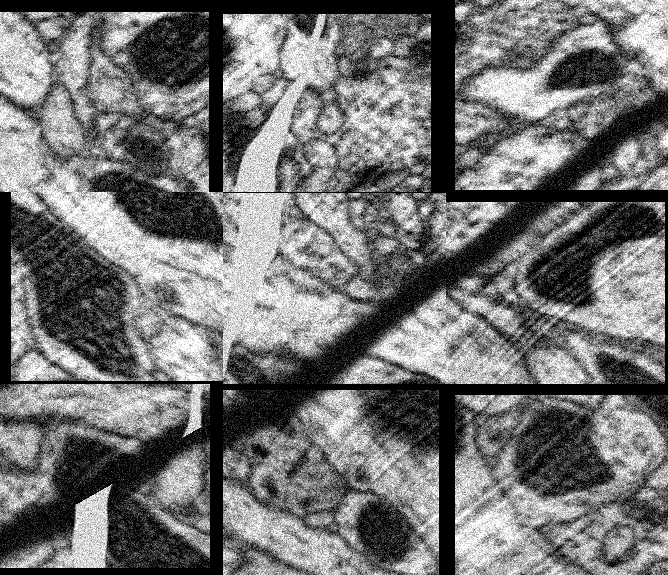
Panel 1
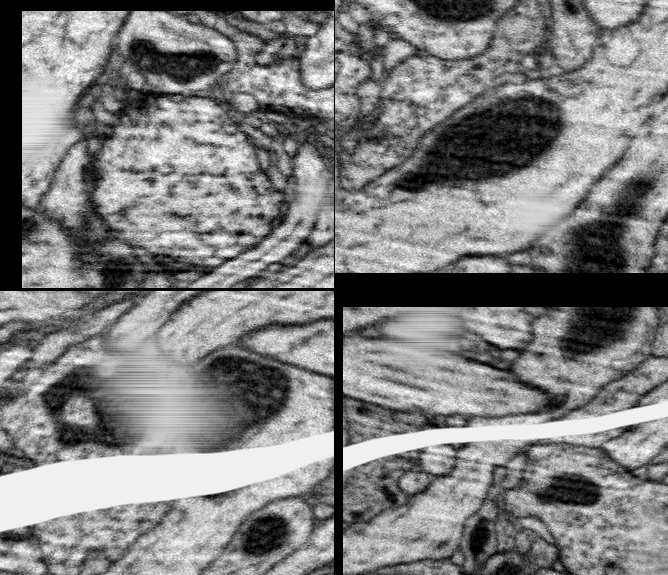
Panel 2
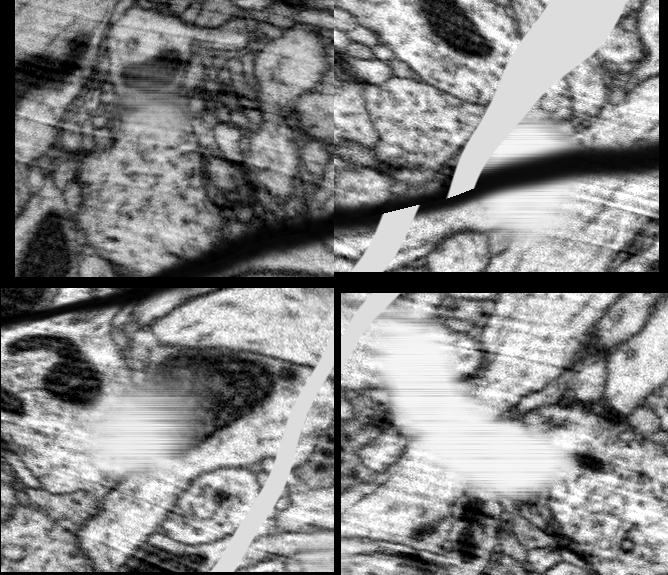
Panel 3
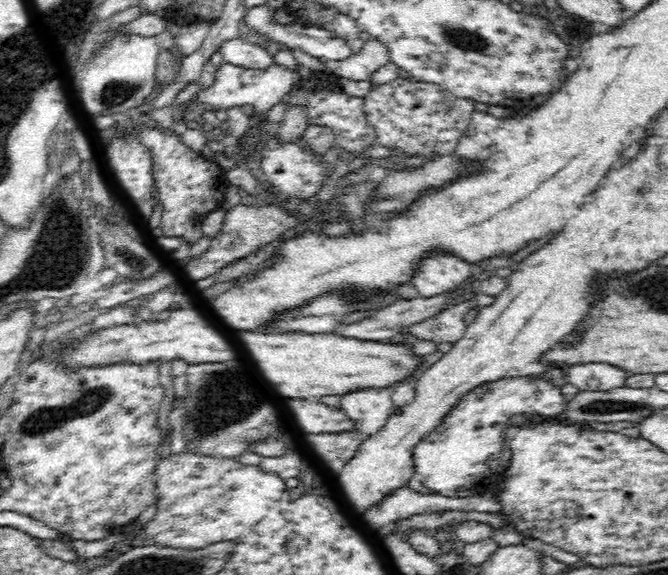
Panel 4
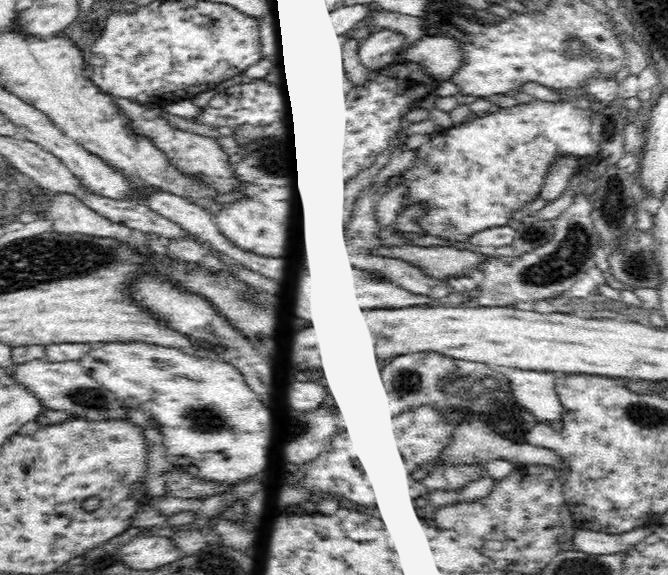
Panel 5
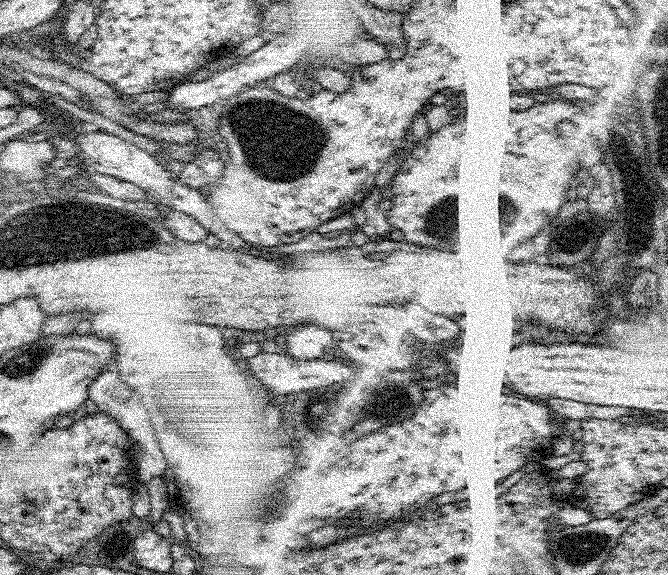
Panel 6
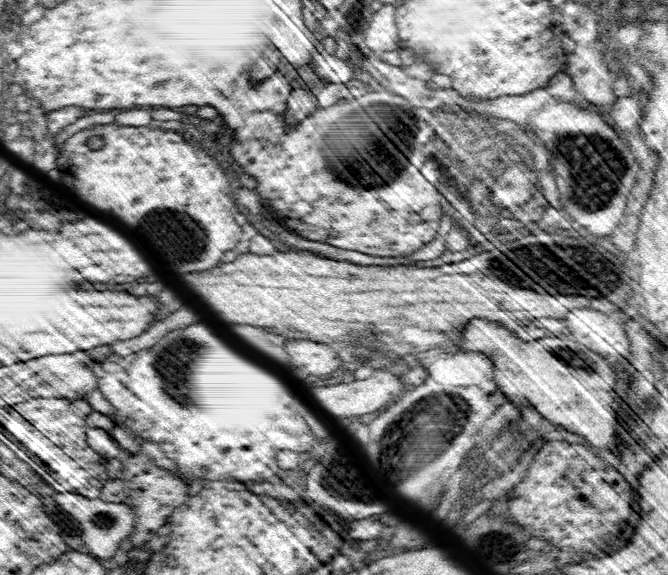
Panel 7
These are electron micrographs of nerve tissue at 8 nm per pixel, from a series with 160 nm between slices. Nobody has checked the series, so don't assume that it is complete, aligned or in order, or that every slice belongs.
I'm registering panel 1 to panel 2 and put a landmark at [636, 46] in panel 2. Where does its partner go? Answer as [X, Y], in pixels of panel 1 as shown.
[10, 104]

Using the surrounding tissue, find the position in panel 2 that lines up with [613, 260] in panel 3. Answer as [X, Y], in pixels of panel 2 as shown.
[641, 329]

